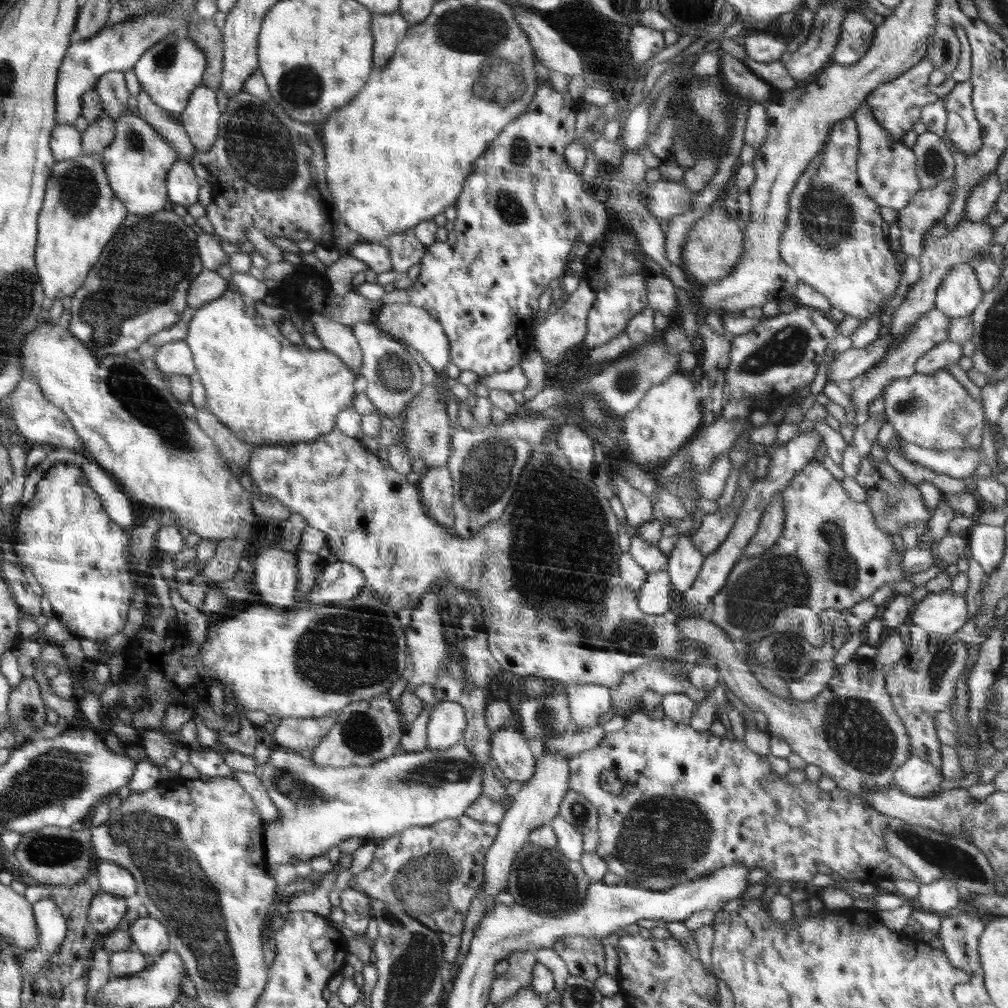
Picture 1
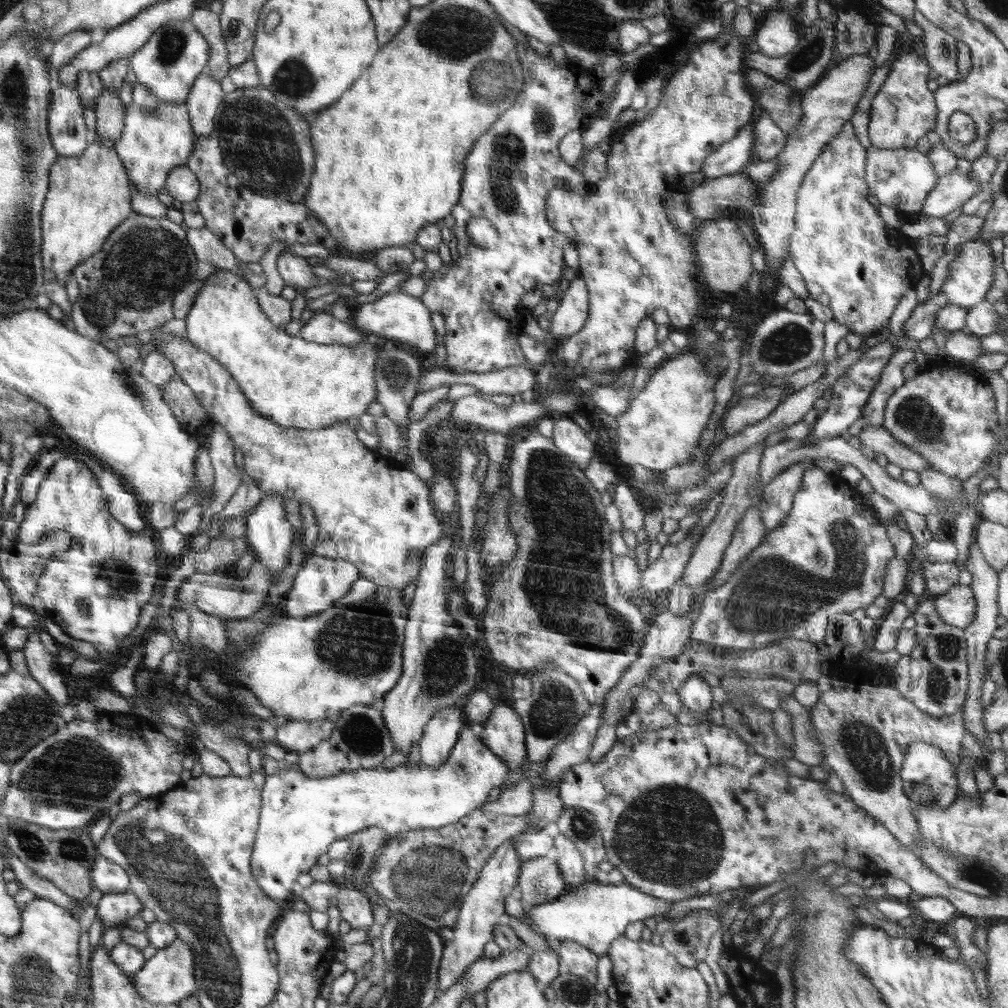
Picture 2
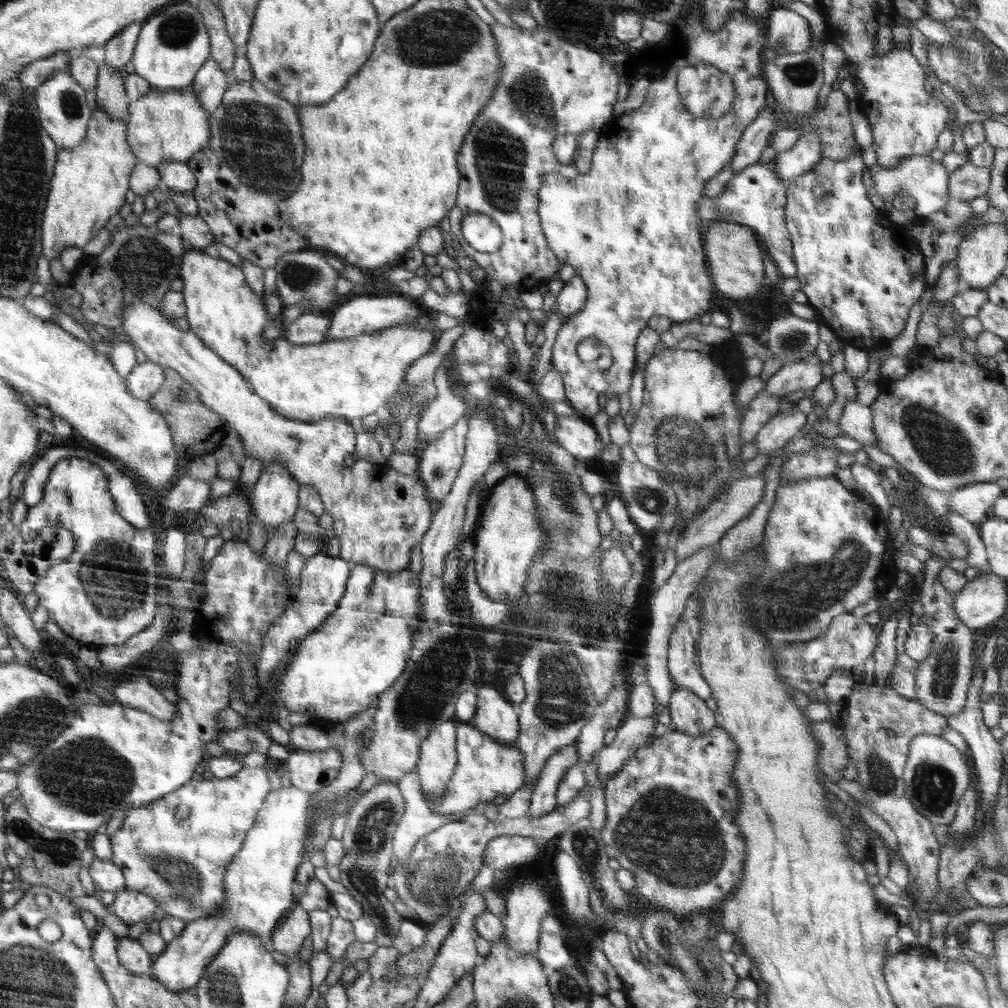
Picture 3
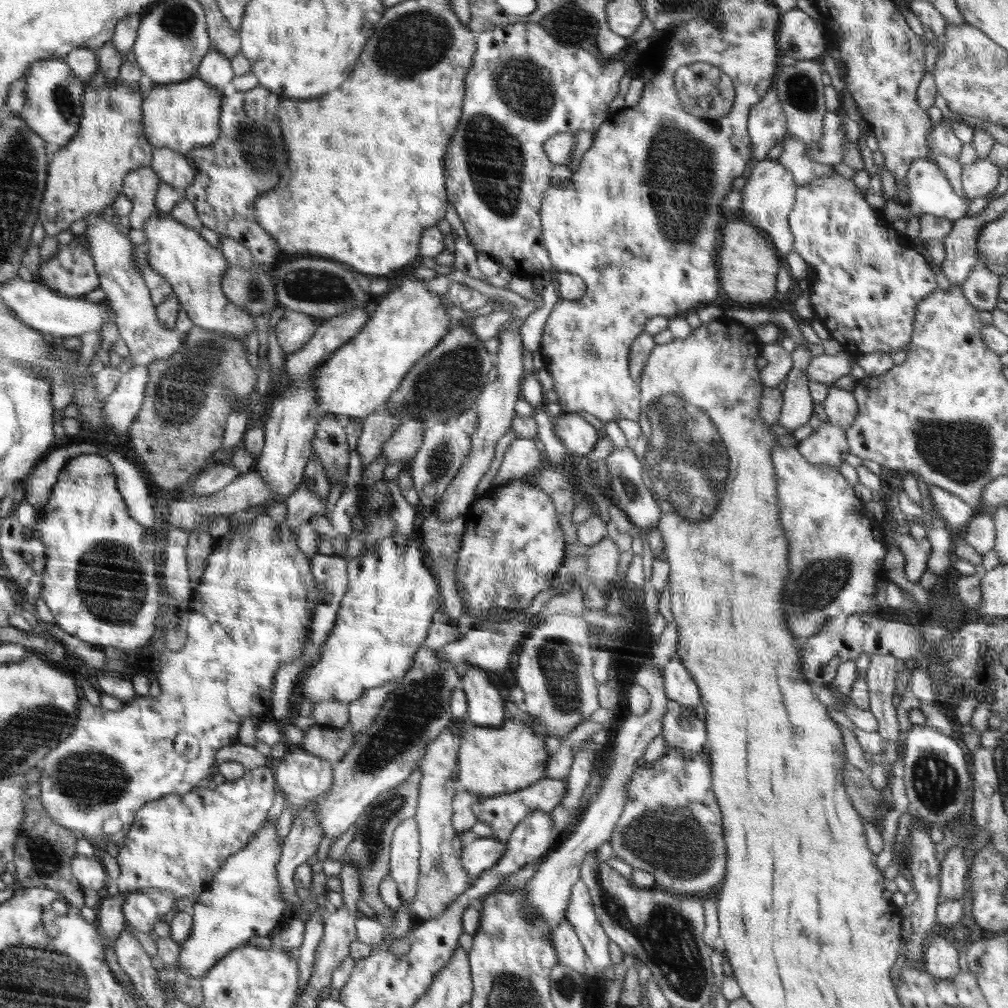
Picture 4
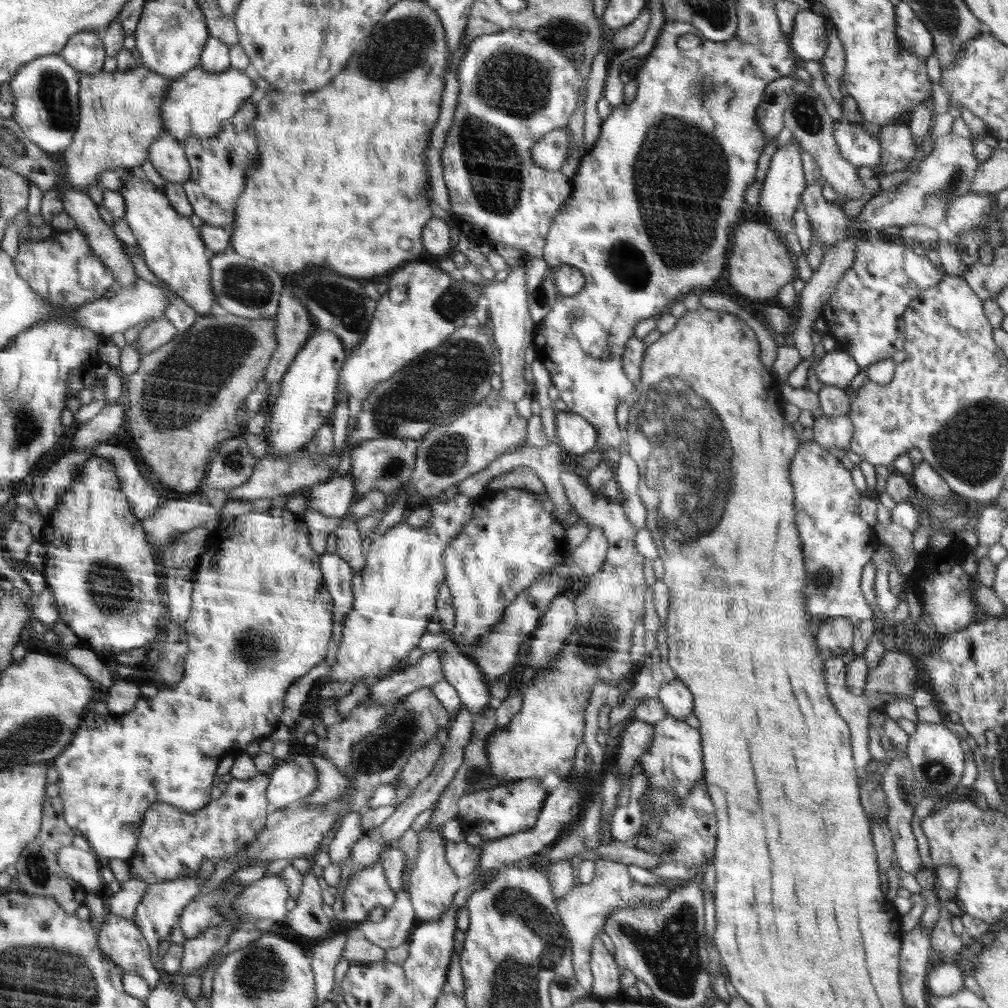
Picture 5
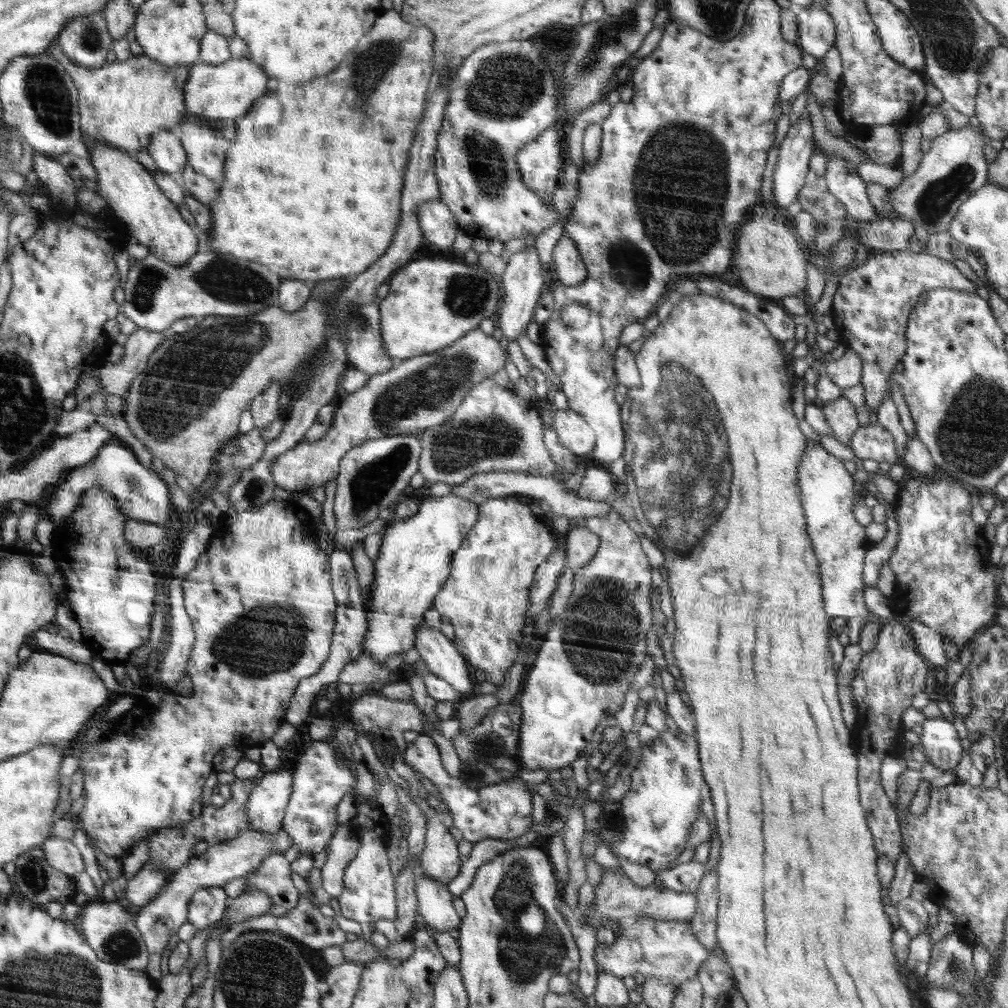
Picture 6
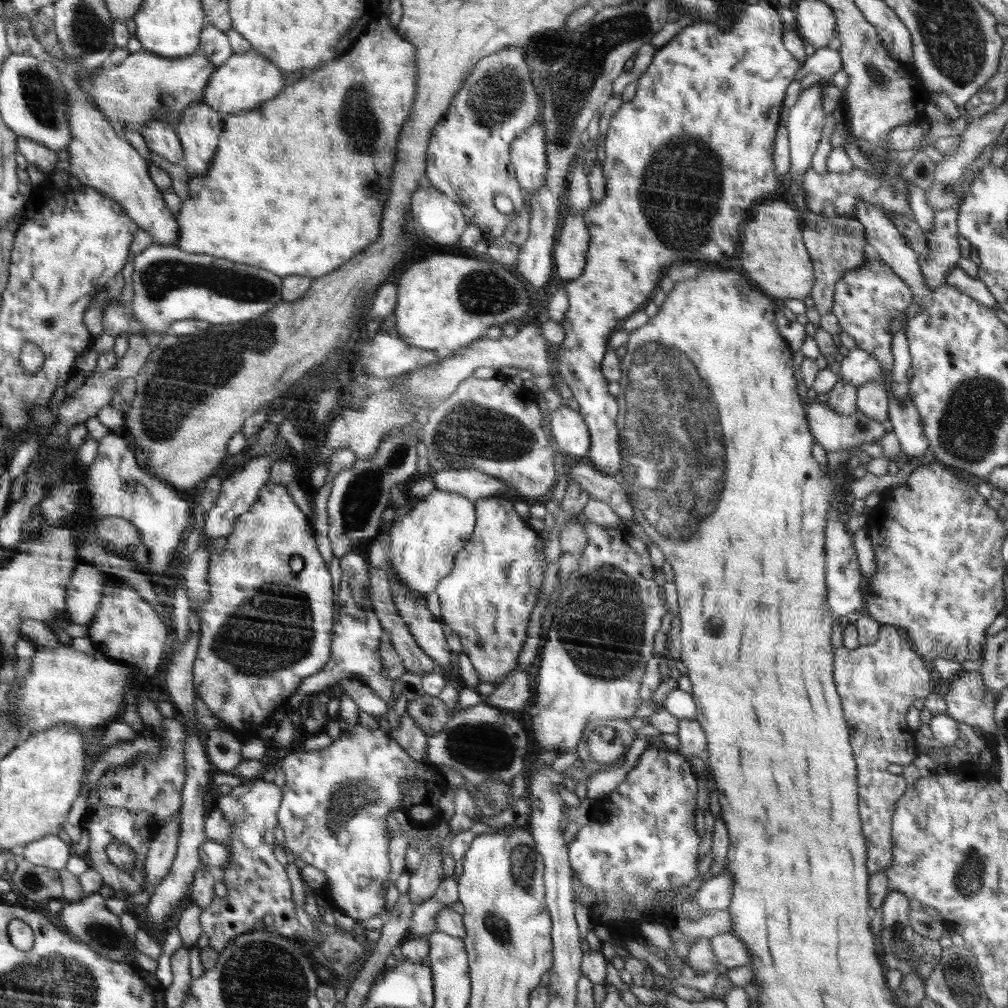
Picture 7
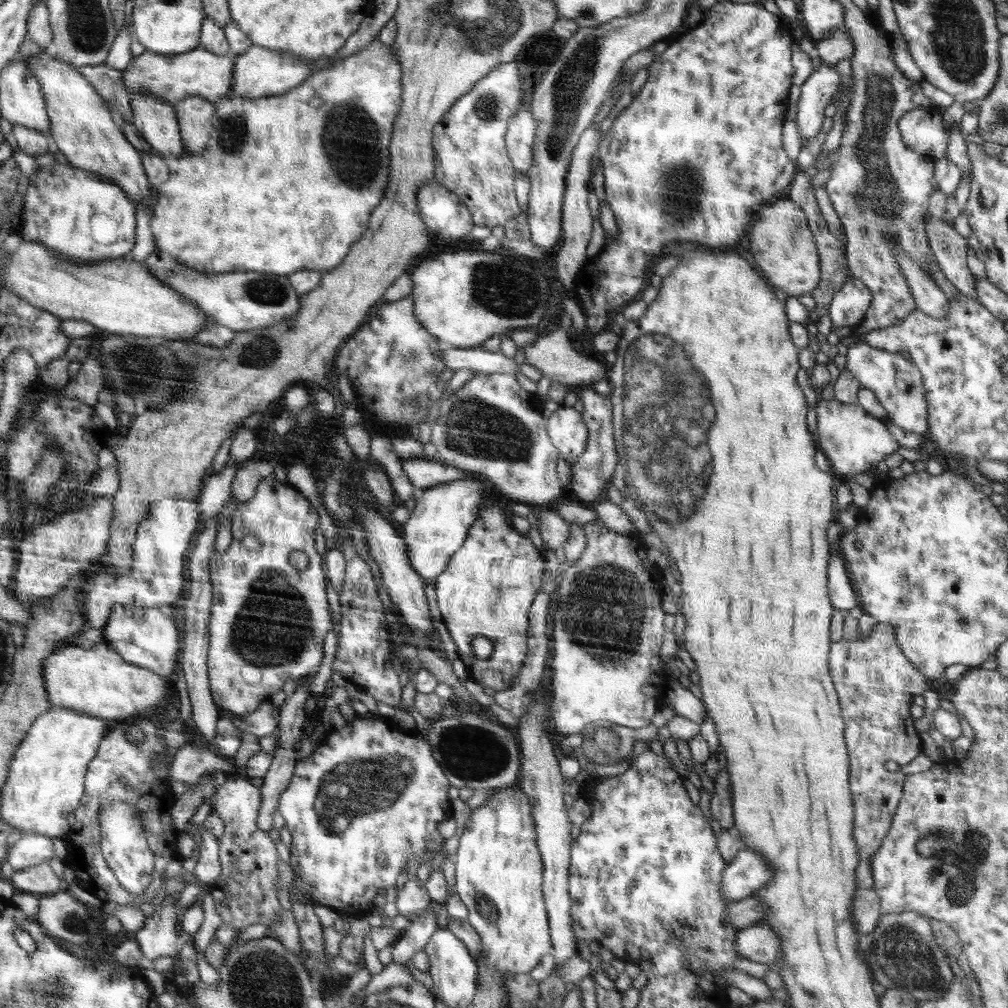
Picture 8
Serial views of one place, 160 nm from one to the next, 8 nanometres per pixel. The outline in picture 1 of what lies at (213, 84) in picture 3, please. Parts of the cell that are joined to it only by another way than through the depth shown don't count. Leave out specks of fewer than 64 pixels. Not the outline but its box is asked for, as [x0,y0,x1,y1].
[181,85,220,152]

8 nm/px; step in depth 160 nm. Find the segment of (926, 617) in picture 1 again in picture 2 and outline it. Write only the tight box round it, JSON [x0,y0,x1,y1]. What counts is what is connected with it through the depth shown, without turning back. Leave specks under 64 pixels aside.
[934,585,976,630]

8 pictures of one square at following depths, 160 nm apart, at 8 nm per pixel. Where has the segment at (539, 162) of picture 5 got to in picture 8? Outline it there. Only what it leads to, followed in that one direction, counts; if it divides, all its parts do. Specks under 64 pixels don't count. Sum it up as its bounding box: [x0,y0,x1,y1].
[505,108,535,173]

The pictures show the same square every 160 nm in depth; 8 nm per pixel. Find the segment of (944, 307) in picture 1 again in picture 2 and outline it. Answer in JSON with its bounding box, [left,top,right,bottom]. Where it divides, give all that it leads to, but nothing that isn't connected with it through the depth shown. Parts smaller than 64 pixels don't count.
[940,242,995,309]

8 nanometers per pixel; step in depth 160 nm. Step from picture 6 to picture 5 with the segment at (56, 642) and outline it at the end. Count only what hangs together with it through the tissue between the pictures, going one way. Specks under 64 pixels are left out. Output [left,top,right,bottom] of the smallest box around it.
[65,644,114,689]

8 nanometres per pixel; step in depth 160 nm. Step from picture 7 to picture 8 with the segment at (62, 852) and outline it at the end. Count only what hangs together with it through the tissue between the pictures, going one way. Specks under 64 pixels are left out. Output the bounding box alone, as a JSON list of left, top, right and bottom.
[7,832,54,871]

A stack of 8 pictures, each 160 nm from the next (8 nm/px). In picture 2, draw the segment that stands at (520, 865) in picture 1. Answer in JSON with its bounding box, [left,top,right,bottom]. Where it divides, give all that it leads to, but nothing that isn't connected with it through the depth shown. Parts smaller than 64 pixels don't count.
[516,854,574,906]

